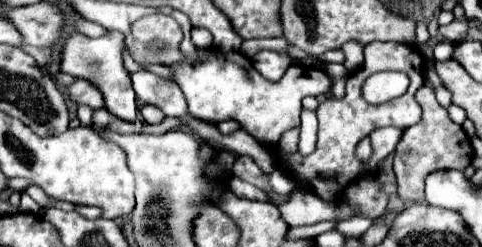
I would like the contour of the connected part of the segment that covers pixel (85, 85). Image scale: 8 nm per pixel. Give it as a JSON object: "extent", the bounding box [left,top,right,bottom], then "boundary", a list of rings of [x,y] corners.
{"extent":[67,79,105,109],"boundary":[[[77,79],[73,85],[67,87],[67,91],[69,91],[69,95],[75,103],[85,103],[85,105],[91,105],[93,109],[101,109],[105,105],[105,101],[101,97],[101,91],[93,89],[91,81]]]}

